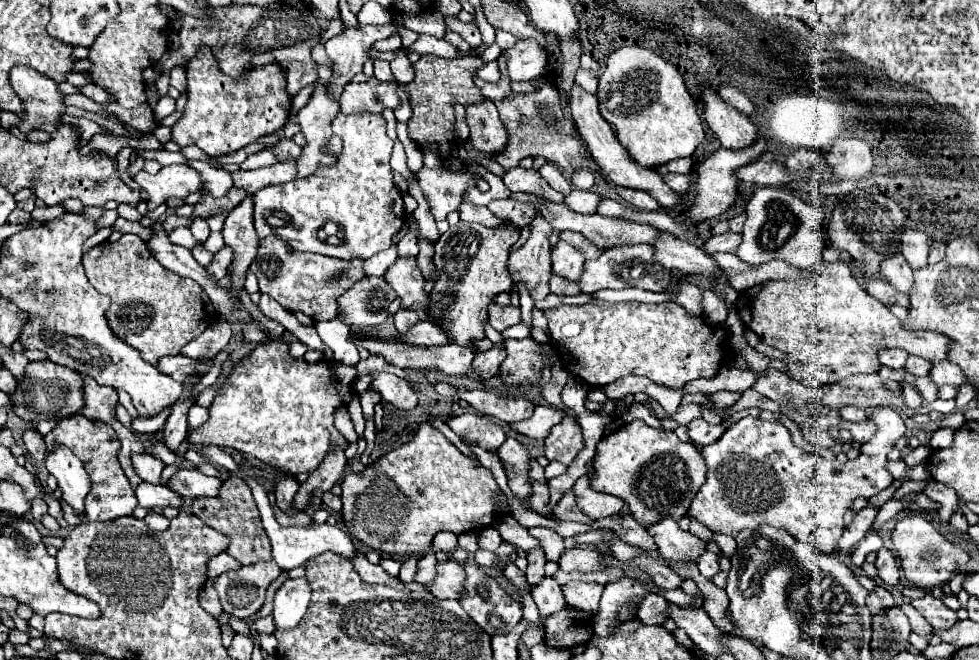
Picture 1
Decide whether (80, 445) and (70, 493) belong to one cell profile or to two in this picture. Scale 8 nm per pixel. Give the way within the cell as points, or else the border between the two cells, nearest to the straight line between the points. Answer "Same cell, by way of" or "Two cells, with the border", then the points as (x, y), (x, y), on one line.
Two cells, with the border (47, 453), (52, 452), (56, 446), (64, 445), (83, 462), (92, 481), (91, 490), (86, 498), (85, 513)

